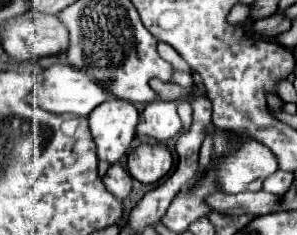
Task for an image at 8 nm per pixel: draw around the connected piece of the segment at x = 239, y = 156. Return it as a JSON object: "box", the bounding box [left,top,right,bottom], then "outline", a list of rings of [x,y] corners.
{"box":[207,124,279,194],"outline":[[[213,124],[207,126],[207,134],[215,134],[215,152],[217,152],[217,160],[219,160],[217,180],[221,184],[221,190],[227,194],[237,194],[237,192],[245,192],[245,190],[257,192],[257,190],[261,190],[263,180],[279,168],[275,154],[257,140],[241,140],[227,130],[215,128]]]}

